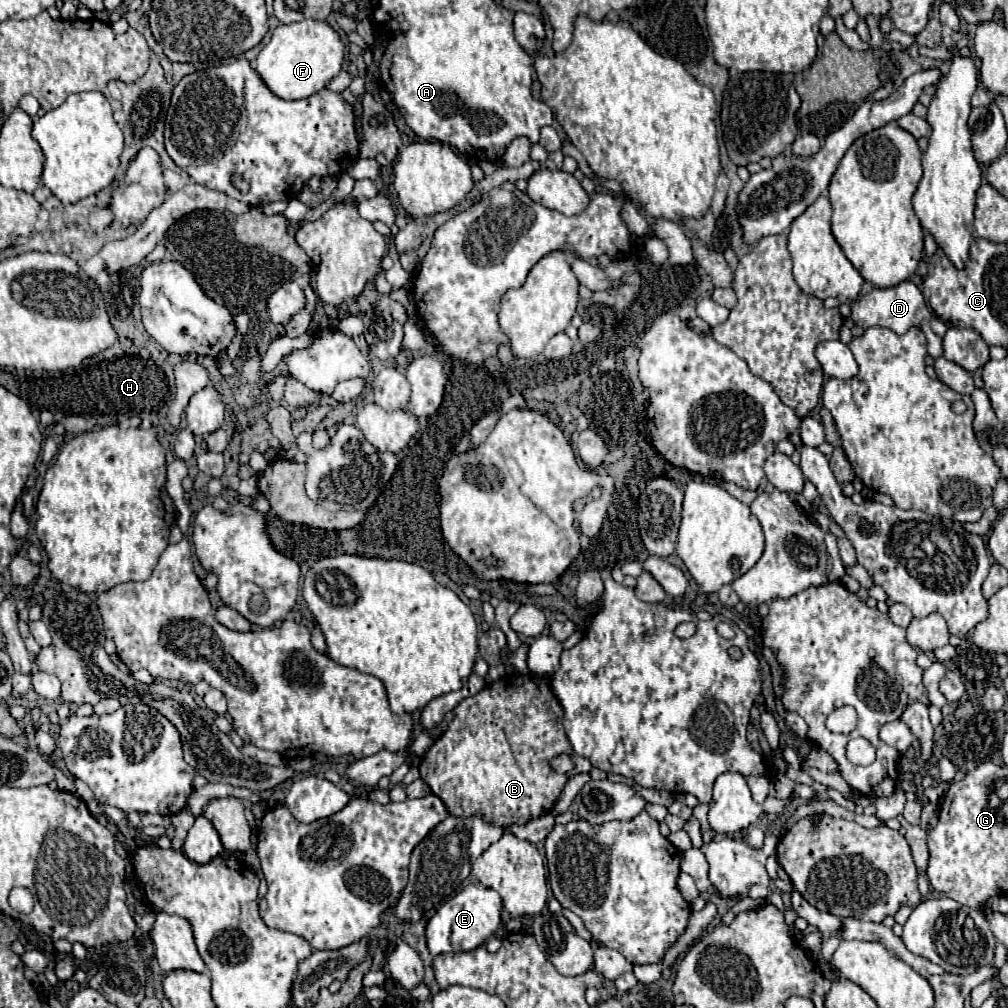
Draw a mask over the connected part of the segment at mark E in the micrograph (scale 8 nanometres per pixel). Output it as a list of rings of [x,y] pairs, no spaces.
[[[465,885],[455,897],[443,903],[437,913],[427,921],[425,937],[431,955],[461,953],[483,945],[501,923],[501,897],[497,891],[481,885]]]

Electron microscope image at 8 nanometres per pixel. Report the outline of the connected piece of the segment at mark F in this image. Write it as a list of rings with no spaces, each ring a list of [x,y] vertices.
[[[303,19],[299,23],[279,25],[271,33],[271,41],[259,51],[255,59],[255,71],[263,83],[281,99],[305,99],[321,89],[339,73],[343,63],[343,49],[337,31],[333,31],[325,21]]]

